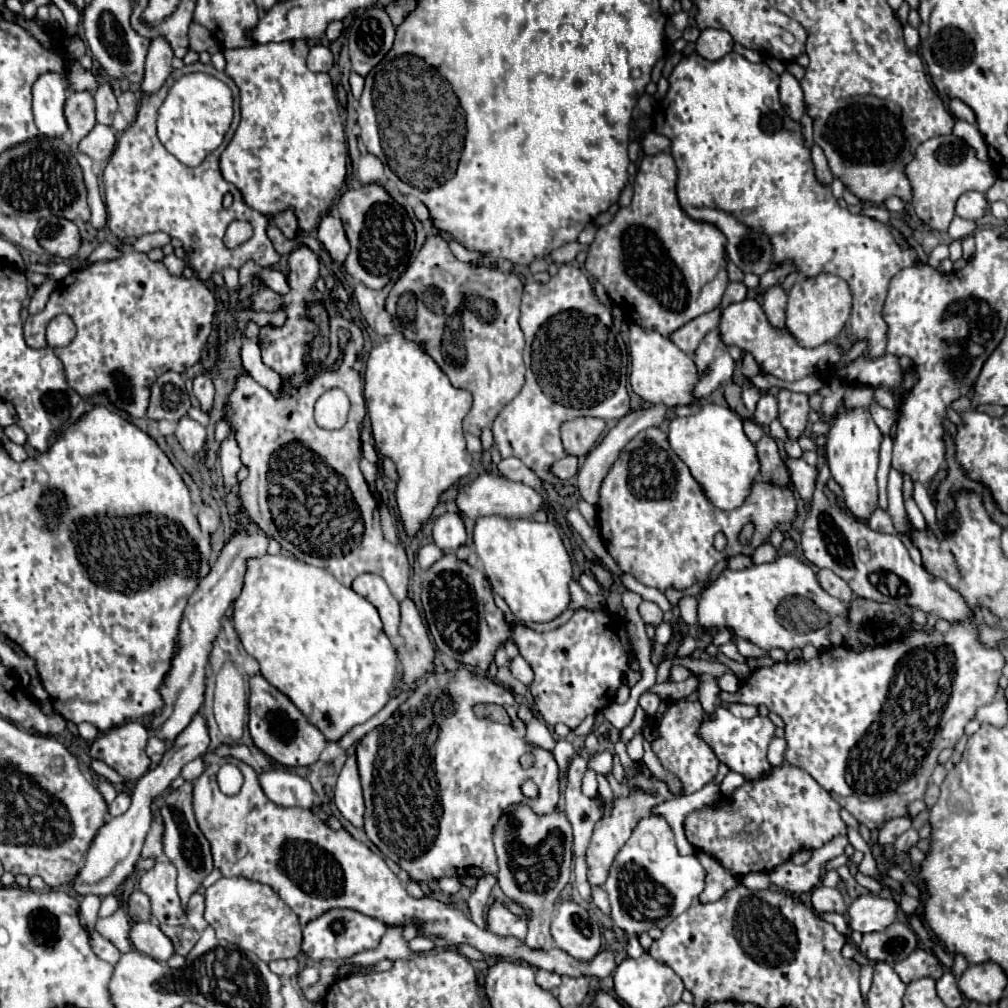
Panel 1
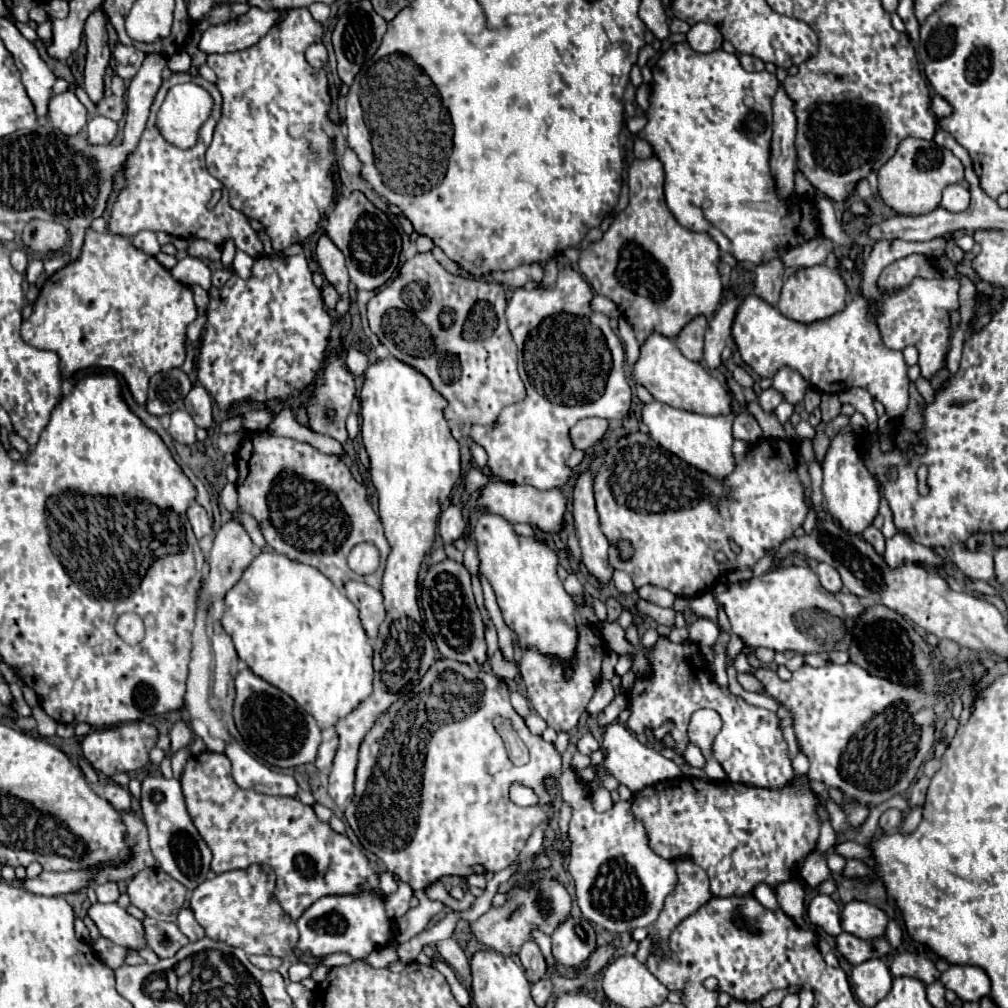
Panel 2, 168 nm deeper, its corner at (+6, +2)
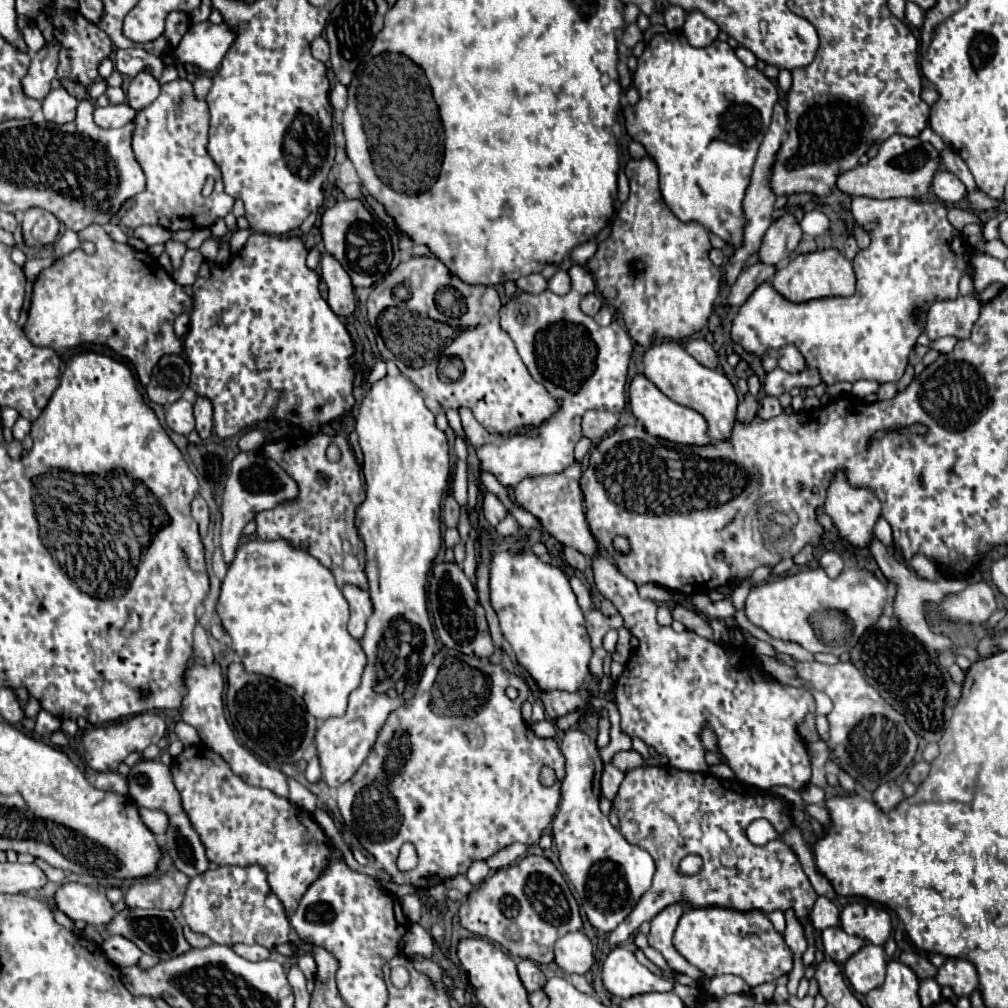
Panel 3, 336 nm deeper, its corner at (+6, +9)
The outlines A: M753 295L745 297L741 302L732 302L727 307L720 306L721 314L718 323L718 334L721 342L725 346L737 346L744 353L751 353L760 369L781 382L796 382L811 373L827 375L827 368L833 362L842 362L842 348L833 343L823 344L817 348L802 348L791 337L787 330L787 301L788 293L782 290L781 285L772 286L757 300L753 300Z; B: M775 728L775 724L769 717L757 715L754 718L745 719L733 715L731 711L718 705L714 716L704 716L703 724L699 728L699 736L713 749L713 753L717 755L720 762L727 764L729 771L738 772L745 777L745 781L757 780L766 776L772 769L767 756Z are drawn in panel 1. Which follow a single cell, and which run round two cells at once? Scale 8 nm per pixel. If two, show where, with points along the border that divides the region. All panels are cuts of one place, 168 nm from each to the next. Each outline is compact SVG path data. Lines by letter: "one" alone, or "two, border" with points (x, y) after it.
A: two, border (760, 299), (766, 319), (779, 331), (786, 330)
B: one

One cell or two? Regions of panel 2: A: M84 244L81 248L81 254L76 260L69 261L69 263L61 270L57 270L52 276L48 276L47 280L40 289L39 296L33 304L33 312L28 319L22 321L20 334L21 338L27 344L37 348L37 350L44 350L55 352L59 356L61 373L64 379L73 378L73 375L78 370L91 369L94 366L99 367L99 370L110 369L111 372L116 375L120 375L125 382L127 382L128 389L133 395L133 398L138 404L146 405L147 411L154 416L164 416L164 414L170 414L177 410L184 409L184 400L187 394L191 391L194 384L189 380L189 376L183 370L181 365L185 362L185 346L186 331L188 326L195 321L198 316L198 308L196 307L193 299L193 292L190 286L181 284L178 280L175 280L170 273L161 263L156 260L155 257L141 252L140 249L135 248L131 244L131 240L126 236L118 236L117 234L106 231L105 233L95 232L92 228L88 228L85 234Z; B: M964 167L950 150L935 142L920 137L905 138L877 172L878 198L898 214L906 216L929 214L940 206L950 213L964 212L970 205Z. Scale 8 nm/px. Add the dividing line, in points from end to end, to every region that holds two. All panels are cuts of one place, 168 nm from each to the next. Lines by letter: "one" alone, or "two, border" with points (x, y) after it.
A: two, border (180, 367), (171, 367), (159, 371), (149, 379), (146, 404)
B: two, border (963, 183), (950, 183), (941, 192), (940, 205)

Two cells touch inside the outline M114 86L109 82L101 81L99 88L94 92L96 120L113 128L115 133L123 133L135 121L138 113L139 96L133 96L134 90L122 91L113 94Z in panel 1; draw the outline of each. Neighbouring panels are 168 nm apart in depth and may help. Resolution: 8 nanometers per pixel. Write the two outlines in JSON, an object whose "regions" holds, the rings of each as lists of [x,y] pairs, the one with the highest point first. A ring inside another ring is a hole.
{"regions":[[[[101,81],[99,88],[94,92],[96,120],[98,124],[112,127],[115,113],[117,111],[118,102],[116,100],[117,92],[113,94],[114,86],[109,82],[105,84]]],[[[134,90],[122,91],[117,94],[117,111],[113,120],[113,131],[123,133],[135,121],[138,113],[139,96],[133,96]]]]}

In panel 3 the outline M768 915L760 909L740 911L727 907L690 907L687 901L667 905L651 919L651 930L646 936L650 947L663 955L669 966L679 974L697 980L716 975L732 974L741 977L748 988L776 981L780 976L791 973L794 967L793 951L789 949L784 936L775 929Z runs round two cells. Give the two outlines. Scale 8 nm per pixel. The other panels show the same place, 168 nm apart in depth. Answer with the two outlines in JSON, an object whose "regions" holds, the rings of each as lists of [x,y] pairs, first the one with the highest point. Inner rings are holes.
{"regions":[[[[677,901],[672,905],[667,905],[665,909],[662,909],[651,919],[651,930],[646,936],[649,940],[650,947],[657,949],[661,955],[663,955],[669,966],[679,974],[688,975],[688,977],[697,980],[704,978],[697,967],[693,967],[673,944],[673,937],[675,934],[675,928],[679,924],[679,918],[683,916],[683,913],[690,909],[690,905],[687,901]]],[[[716,906],[690,907],[679,918],[673,944],[706,978],[732,974],[741,977],[749,989],[757,987],[791,973],[794,967],[793,951],[767,916],[760,909],[740,911]]]]}

